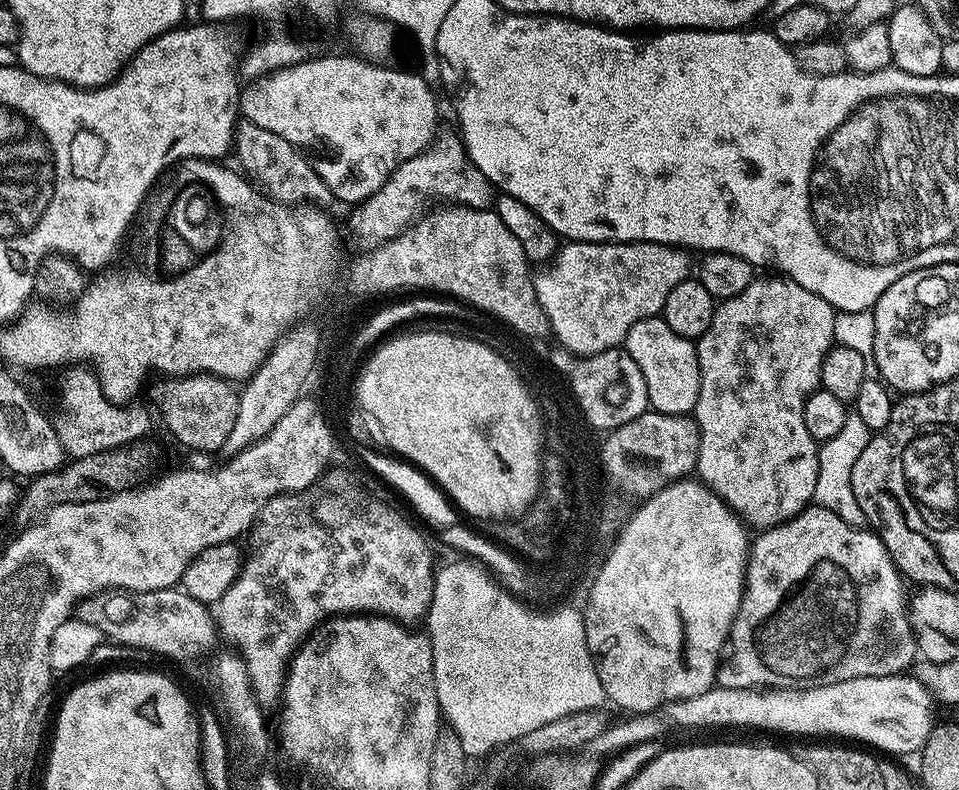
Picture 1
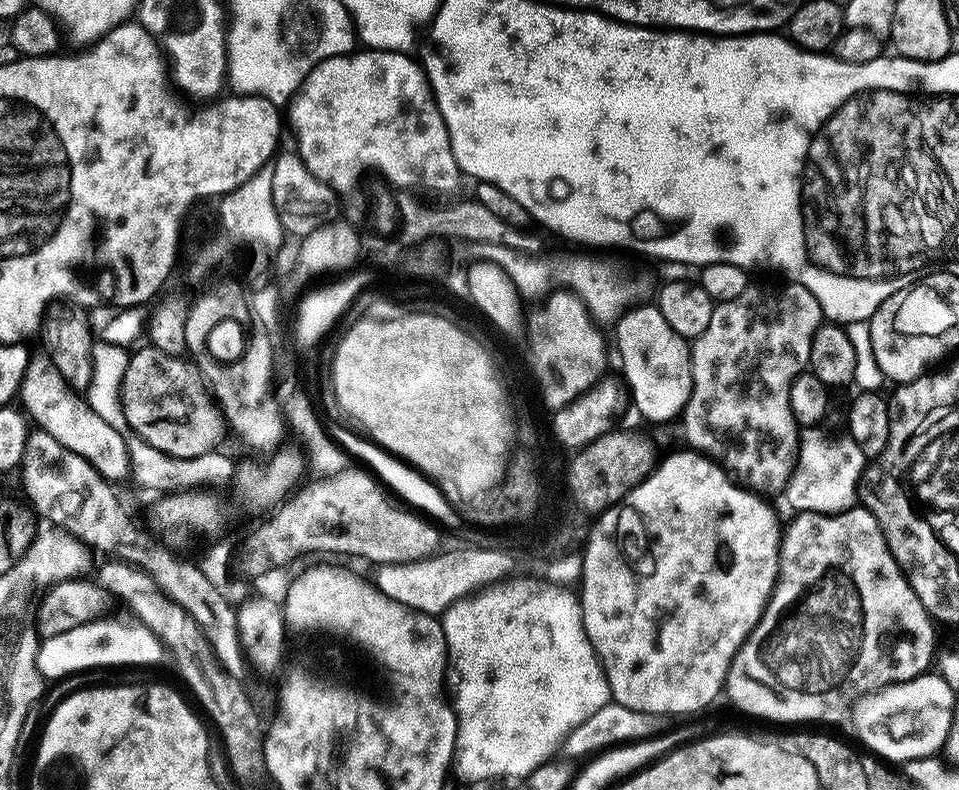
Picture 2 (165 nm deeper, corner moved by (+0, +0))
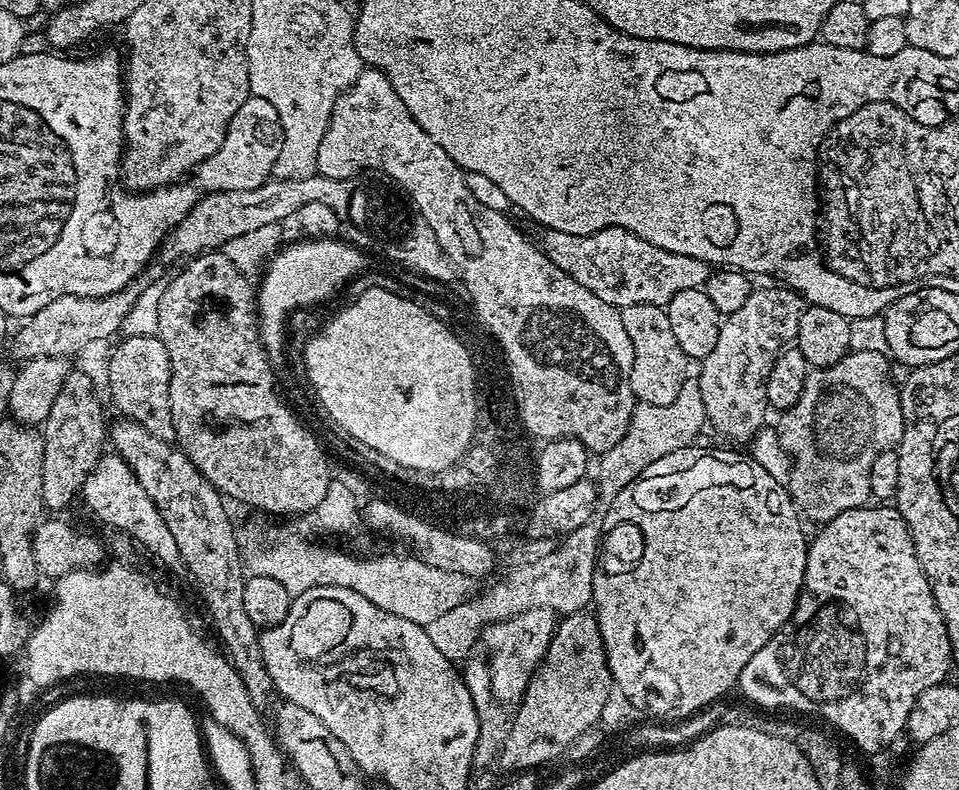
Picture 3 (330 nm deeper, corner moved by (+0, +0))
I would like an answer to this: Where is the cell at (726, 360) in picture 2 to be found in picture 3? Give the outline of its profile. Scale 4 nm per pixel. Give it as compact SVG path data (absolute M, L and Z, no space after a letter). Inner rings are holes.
M753 287L746 303L721 319L718 343L698 364L705 421L728 440L751 442L765 426L770 415L766 380L780 353L798 334L798 318L802 318L806 301L792 288L776 287L780 288Z

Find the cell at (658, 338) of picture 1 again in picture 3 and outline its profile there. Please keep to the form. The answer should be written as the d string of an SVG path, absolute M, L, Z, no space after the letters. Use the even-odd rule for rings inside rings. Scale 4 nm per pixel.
M645 304L626 306L622 310L622 326L626 326L626 334L630 334L630 342L634 346L634 366L630 370L630 386L637 401L650 406L670 406L670 402L678 398L678 390L682 390L689 375L690 361L686 354L682 354L682 346L678 346L667 311L658 306Z

